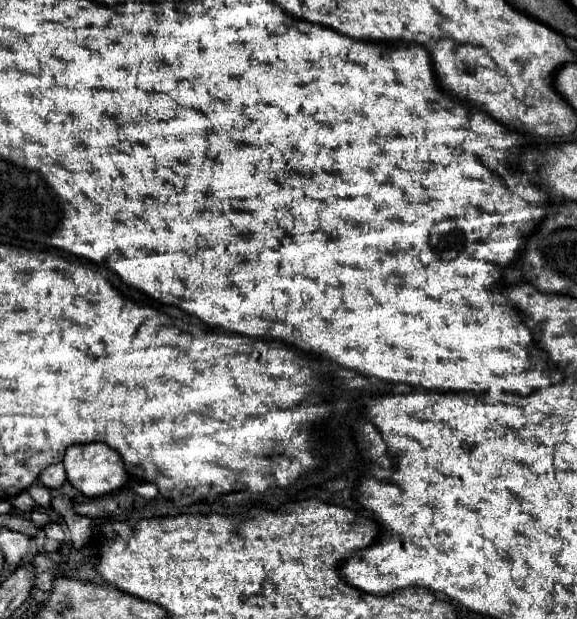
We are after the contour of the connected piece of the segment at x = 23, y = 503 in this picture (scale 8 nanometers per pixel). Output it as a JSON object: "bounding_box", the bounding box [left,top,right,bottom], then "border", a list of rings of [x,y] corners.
{"bounding_box":[11,492,35,512],"border":[[[21,492],[19,496],[15,496],[15,500],[11,500],[11,504],[23,512],[31,510],[35,506],[35,500],[29,496],[29,492]]]}

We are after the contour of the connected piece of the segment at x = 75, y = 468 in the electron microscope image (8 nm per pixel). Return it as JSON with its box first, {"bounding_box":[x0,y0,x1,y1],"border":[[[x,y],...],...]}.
{"bounding_box":[63,444,127,498],"border":[[[81,444],[81,446],[69,446],[63,458],[63,466],[67,472],[67,480],[81,490],[85,496],[89,498],[99,498],[105,494],[113,494],[119,488],[125,486],[127,482],[127,470],[123,464],[123,458],[119,456],[119,452],[115,452],[113,448],[109,448],[107,444]]]}

